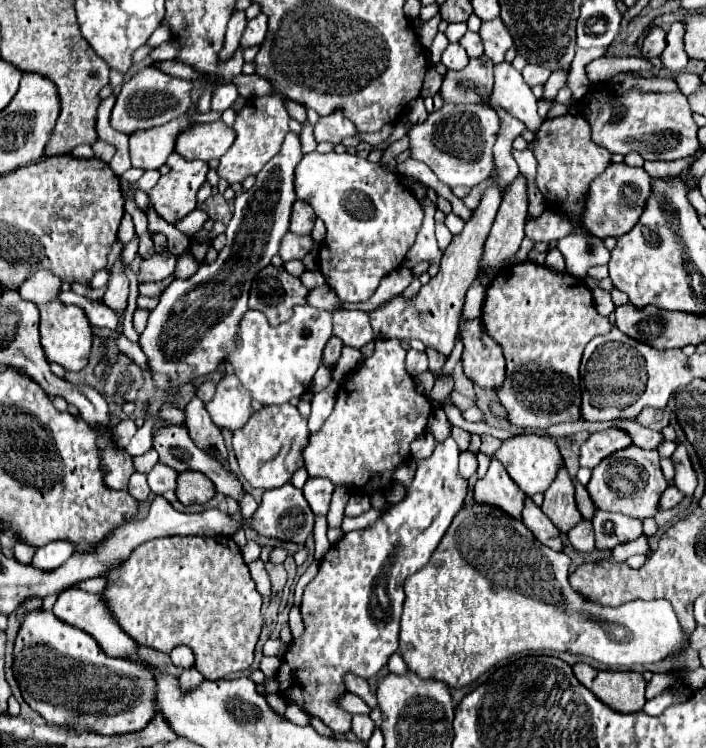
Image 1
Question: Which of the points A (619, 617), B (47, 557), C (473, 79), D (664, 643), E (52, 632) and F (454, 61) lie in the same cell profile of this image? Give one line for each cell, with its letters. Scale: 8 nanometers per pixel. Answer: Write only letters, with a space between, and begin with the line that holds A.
A D
B
C
E
F

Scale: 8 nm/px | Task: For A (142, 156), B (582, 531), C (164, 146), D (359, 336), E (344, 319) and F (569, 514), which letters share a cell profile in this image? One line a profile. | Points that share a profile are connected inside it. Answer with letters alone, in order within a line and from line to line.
A C
B
D E
F

